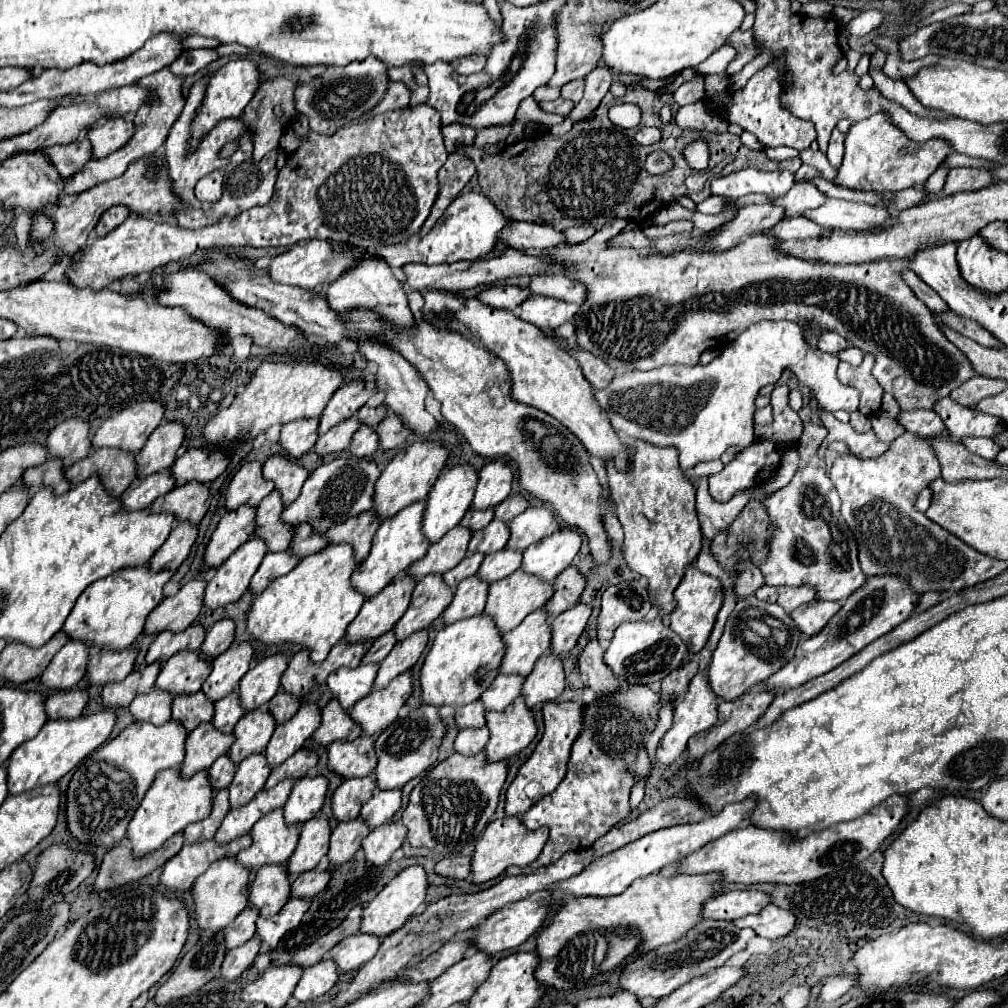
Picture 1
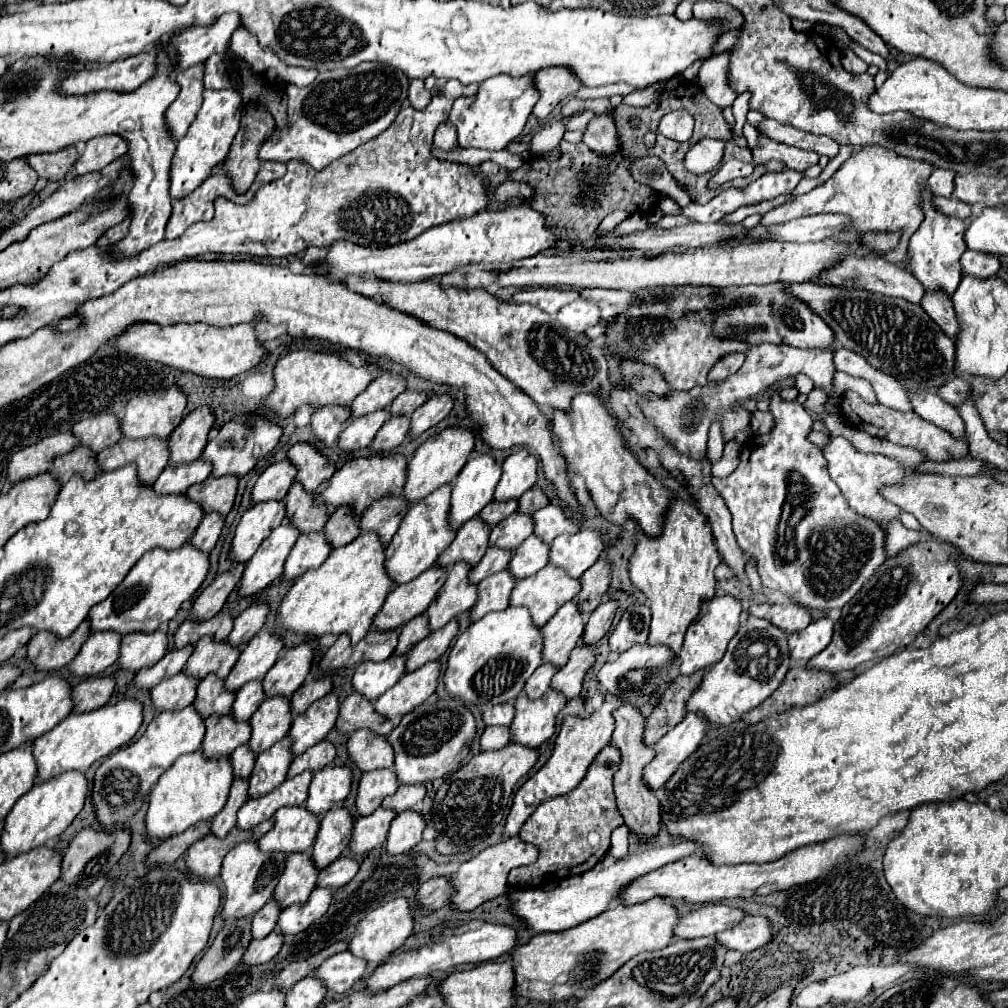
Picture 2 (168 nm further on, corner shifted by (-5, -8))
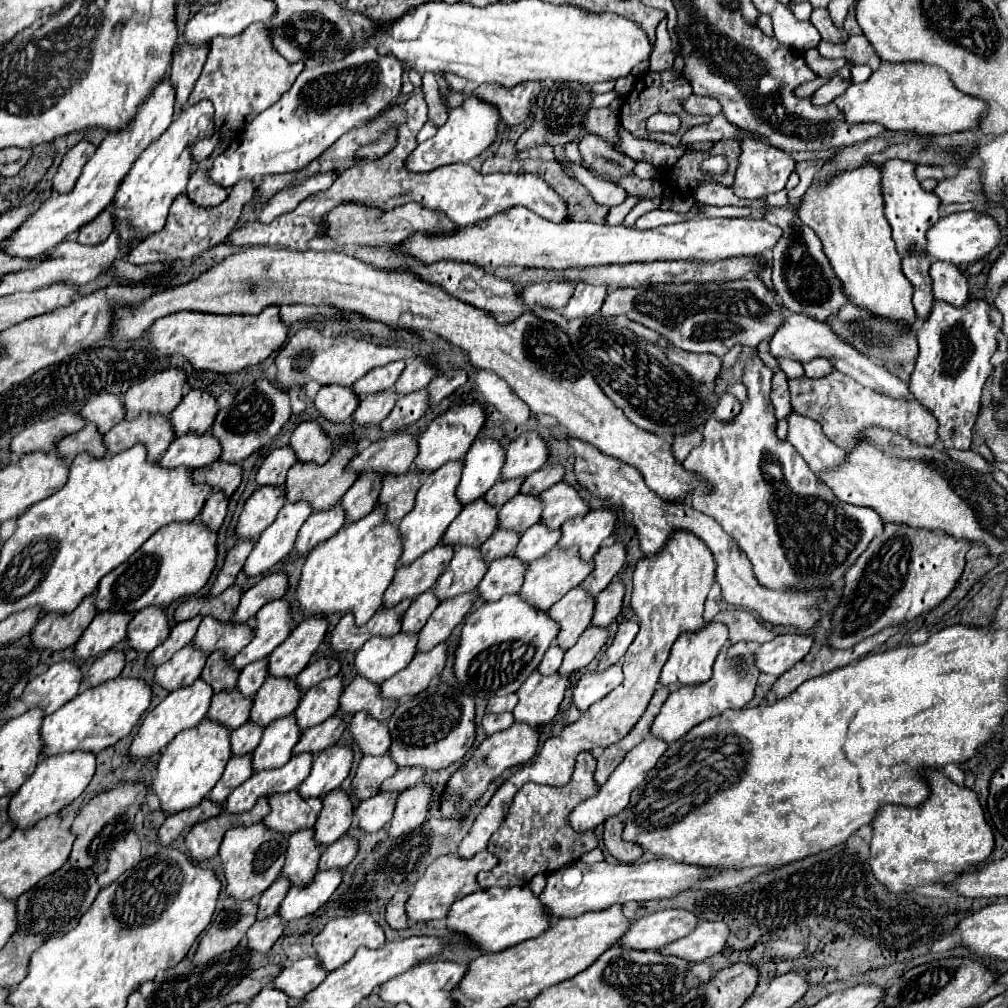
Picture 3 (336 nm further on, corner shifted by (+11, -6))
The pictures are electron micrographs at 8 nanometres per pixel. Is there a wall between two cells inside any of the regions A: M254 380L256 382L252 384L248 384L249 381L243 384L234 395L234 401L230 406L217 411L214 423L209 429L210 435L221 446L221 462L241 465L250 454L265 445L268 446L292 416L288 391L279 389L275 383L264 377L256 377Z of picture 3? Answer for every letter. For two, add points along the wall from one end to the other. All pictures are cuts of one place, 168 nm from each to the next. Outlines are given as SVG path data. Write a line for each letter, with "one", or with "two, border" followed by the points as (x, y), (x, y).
A: one

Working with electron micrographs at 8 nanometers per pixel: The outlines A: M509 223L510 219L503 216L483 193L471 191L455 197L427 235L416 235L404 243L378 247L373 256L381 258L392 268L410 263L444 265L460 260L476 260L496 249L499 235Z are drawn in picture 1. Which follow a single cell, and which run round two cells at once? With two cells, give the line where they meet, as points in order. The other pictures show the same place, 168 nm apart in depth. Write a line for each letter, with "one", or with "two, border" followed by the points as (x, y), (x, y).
A: one

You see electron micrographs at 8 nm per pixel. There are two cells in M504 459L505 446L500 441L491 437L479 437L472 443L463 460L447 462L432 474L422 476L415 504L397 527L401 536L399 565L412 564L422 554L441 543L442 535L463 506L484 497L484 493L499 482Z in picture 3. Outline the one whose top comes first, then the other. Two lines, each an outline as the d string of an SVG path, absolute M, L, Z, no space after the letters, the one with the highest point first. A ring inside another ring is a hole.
M491 437L475 439L463 458L460 480L456 488L457 500L466 506L484 497L496 482L505 459L505 446Z
M463 460L447 462L432 474L422 476L420 489L416 493L415 504L397 527L401 536L399 565L412 564L422 554L441 543L442 535L454 518L458 516L458 513L462 511L463 505L460 505L456 496L461 468L463 468Z

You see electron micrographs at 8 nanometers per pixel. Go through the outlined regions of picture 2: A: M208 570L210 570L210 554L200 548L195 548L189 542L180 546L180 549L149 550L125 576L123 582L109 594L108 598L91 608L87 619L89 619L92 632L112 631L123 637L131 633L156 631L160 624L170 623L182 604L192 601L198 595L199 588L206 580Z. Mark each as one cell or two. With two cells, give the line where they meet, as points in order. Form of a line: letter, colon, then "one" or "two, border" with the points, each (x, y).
A: one

